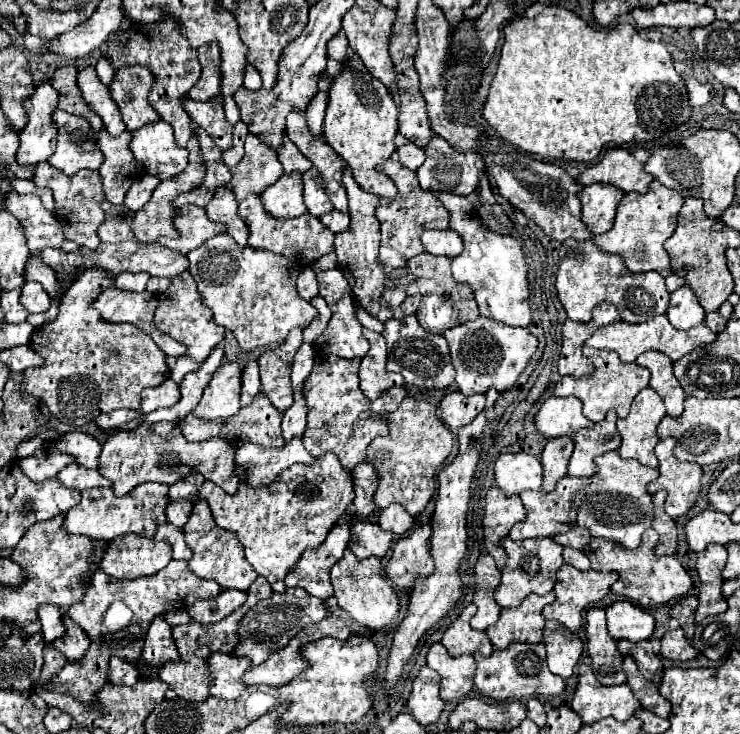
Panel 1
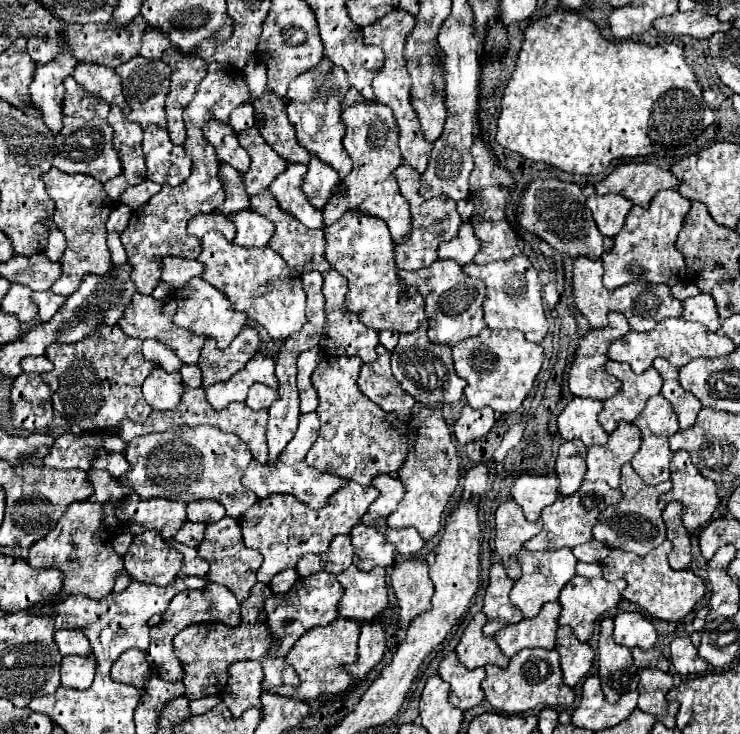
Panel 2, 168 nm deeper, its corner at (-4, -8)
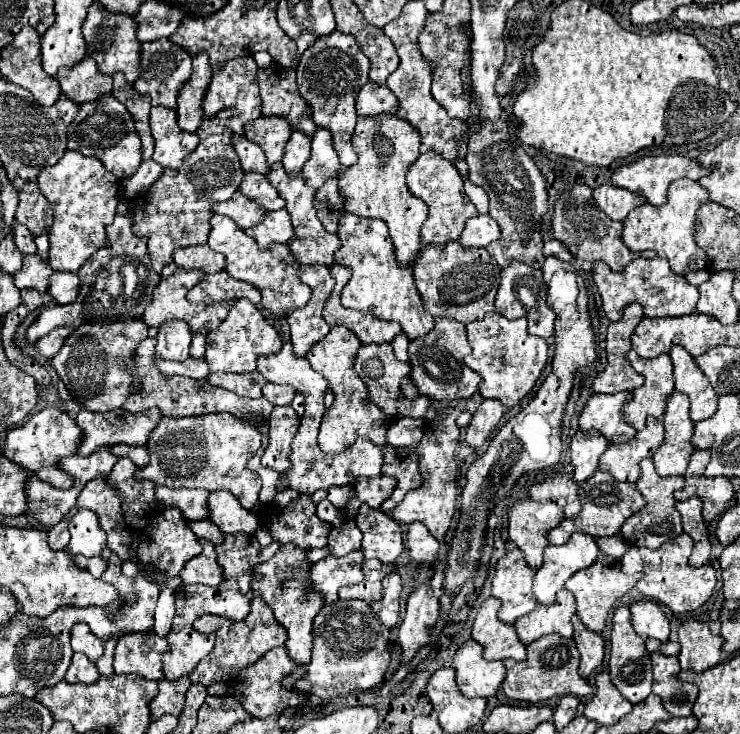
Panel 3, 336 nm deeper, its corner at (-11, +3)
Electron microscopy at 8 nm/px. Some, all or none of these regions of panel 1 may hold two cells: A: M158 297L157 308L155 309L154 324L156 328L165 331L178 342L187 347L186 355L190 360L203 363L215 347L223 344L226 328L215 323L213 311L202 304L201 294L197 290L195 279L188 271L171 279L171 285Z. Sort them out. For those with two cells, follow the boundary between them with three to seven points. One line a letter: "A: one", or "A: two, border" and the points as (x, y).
A: one

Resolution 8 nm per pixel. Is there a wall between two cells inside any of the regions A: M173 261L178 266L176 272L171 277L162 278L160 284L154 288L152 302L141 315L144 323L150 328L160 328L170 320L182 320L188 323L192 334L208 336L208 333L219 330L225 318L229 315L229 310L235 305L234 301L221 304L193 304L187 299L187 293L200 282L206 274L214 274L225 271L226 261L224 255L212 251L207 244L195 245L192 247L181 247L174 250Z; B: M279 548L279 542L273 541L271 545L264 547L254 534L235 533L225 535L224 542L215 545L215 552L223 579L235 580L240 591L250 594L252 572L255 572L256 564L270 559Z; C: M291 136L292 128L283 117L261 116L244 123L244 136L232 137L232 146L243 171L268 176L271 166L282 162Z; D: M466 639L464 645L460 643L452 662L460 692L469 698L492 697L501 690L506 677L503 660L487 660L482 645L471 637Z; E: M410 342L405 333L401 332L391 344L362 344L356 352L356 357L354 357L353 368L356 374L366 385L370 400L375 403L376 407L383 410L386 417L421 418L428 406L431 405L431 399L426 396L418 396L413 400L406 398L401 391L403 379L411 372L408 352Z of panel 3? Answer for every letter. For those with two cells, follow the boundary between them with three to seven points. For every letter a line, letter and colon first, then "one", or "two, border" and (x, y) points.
A: two, border (178, 268), (200, 268), (207, 273)
B: one
C: two, border (244, 136), (259, 146), (266, 160), (271, 165)
D: one
E: two, border (391, 343), (393, 354), (399, 360), (408, 364)

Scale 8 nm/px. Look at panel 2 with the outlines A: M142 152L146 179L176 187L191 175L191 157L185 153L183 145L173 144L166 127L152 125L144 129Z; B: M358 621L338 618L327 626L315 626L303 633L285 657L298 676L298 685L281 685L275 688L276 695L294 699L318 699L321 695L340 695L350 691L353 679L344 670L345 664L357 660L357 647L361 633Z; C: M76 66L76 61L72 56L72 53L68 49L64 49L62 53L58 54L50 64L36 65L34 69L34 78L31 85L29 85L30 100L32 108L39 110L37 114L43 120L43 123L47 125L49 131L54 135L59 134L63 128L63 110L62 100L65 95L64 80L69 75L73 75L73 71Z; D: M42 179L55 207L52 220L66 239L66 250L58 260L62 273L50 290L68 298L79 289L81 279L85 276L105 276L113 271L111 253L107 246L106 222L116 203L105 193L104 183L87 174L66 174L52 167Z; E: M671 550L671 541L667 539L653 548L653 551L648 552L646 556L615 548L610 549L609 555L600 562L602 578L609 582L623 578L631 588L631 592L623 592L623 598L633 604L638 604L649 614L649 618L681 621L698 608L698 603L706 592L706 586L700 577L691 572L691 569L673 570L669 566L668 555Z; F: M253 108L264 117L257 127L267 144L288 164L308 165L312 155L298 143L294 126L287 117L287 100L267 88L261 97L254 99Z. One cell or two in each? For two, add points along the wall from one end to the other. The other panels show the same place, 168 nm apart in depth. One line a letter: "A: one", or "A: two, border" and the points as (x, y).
A: one
B: one
C: one
D: one
E: one
F: one

